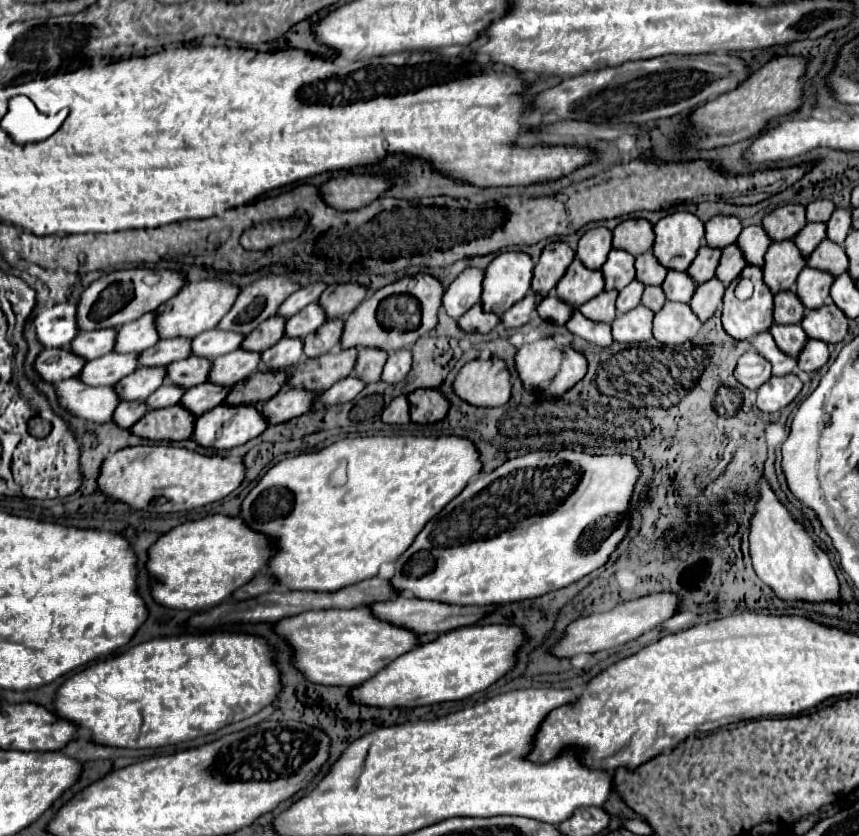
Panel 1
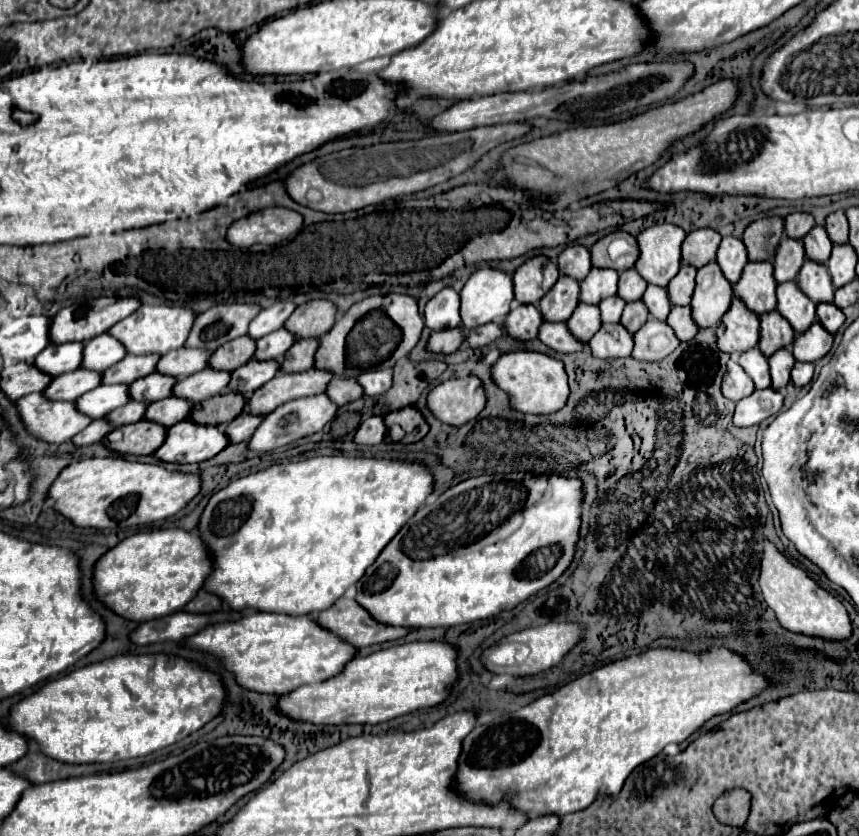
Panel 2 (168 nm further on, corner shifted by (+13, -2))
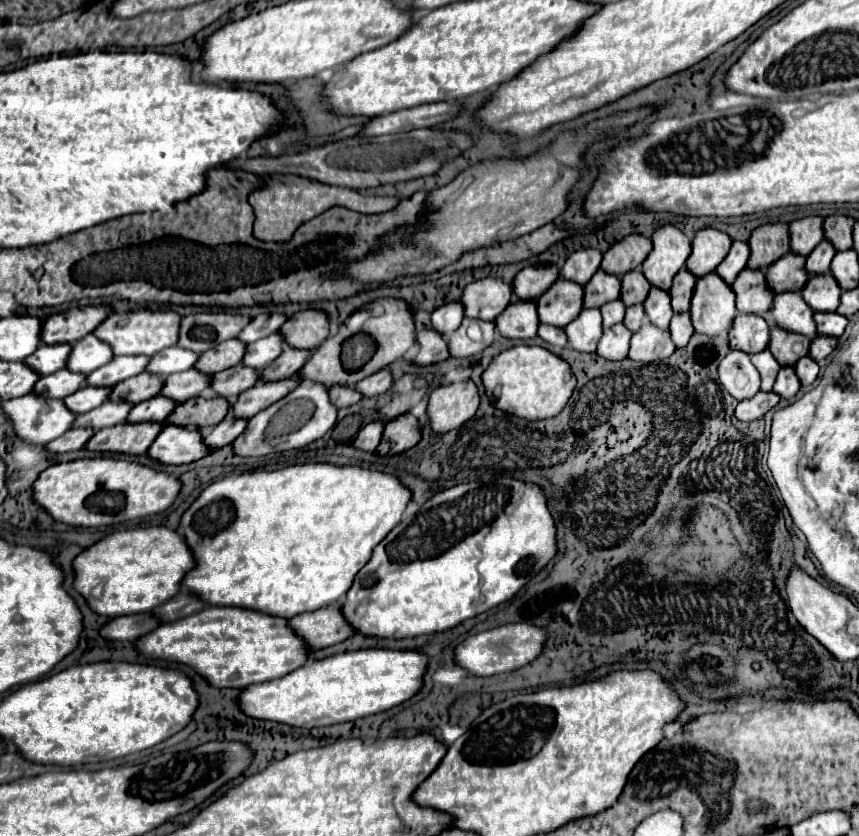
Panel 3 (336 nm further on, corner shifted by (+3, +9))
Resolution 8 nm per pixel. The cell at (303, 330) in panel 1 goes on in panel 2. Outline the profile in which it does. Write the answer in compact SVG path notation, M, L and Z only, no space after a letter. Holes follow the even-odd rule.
M281 328L275 330L273 334L267 334L265 338L257 340L257 360L271 360L271 358L281 358L295 342L295 334L289 334L289 330Z

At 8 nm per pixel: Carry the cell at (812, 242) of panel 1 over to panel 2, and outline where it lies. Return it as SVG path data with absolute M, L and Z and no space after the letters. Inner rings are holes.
M783 238L777 252L775 252L775 258L773 258L773 266L775 266L775 280L777 282L787 282L787 280L793 280L801 266L803 266L803 260L805 260L805 250L803 250L803 242L801 240L795 240L795 238Z

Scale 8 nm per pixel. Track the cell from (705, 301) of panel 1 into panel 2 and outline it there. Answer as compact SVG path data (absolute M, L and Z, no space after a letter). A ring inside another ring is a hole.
M673 306L671 314L667 318L667 324L675 330L675 334L681 342L691 340L699 332L697 322L693 322L693 318L689 314L689 306Z

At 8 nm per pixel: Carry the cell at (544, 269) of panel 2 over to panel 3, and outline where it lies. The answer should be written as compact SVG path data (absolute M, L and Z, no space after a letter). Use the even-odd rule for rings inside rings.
M555 265L525 267L513 279L513 293L523 301L535 301L557 281L557 277L559 269Z

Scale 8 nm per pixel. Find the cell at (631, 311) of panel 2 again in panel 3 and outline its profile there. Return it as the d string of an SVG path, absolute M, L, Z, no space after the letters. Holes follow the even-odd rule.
M633 305L633 307L627 309L625 319L623 319L623 325L625 325L631 333L637 333L639 327L641 327L641 323L643 323L643 319L645 319L643 307L641 307L641 305Z

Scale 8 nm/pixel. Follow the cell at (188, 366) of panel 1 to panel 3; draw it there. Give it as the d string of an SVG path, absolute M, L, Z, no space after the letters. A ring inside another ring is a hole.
M141 373L117 383L111 389L111 401L125 401L125 403L141 403L155 395L159 395L163 387L163 379L157 375Z

